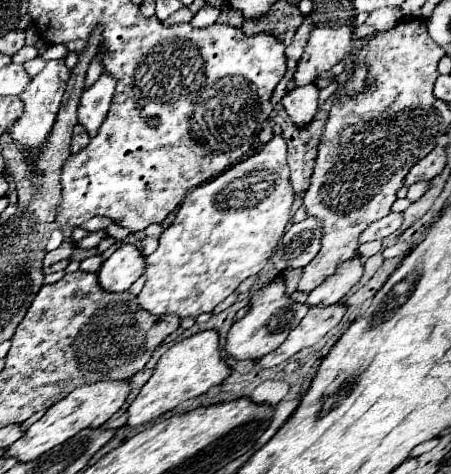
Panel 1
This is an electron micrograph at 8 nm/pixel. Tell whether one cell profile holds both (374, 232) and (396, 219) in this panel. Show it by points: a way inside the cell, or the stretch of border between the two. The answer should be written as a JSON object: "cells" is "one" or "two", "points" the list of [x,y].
{"cells":"one","points":[[373,229],[385,221]]}

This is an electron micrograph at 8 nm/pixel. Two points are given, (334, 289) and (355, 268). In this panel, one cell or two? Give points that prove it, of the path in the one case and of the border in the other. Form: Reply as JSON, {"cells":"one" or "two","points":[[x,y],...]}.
{"cells":"one","points":[[345,279]]}

